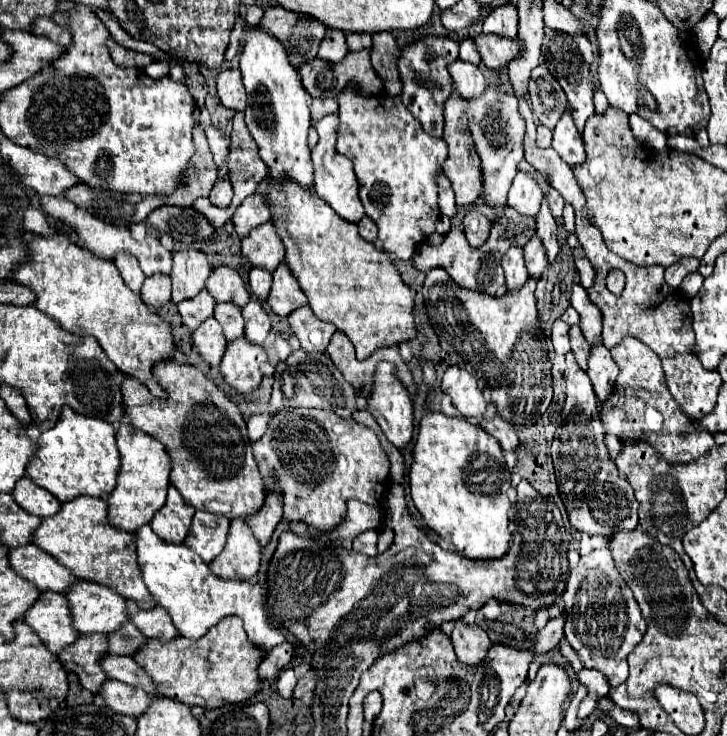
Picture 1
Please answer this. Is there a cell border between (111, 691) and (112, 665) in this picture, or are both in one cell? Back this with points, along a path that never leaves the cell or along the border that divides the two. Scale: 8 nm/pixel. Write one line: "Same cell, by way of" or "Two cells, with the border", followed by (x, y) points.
Two cells, with the border (107, 678), (126, 682), (126, 684), (131, 684), (132, 686), (140, 686), (140, 688), (147, 692), (147, 695), (152, 696)

